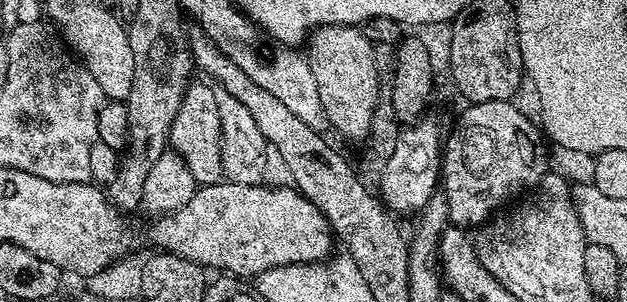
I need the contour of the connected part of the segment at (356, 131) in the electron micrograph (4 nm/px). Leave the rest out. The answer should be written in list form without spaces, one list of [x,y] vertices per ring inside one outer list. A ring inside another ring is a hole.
[[[348,24],[325,25],[317,35],[309,41],[311,44],[308,59],[312,78],[316,78],[316,90],[320,90],[320,106],[325,119],[329,123],[331,120],[335,130],[343,132],[348,139],[362,140],[369,134],[374,111],[378,108],[378,64],[374,61],[375,45],[362,33],[361,27]]]

